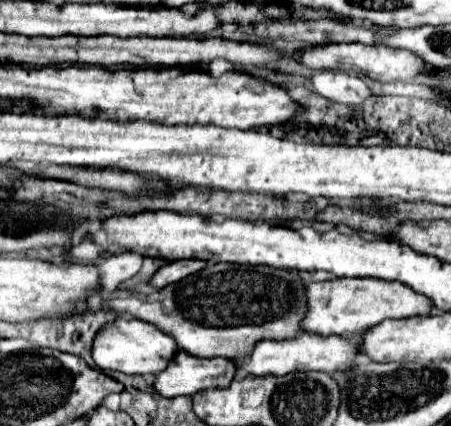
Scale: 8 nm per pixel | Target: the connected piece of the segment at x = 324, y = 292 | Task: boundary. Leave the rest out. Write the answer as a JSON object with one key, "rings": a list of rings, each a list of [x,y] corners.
{"rings":[[[333,278],[305,286],[307,312],[301,320],[303,332],[313,334],[359,334],[383,322],[385,318],[411,318],[425,316],[431,310],[431,300],[413,292],[401,282],[387,282],[377,278]]]}

